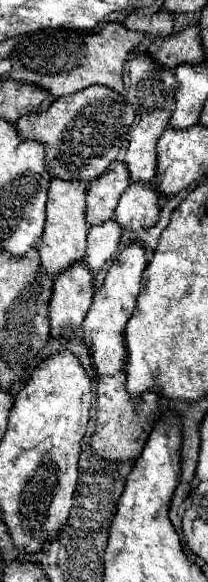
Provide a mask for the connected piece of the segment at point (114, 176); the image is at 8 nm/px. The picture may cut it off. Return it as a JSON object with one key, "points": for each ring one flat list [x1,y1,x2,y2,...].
{"points":[[124,163,114,165,108,173,100,175,98,181,90,181,88,195,86,195,86,219,90,225,98,225,114,217,114,209,118,205,120,195,130,185,128,169]]}

